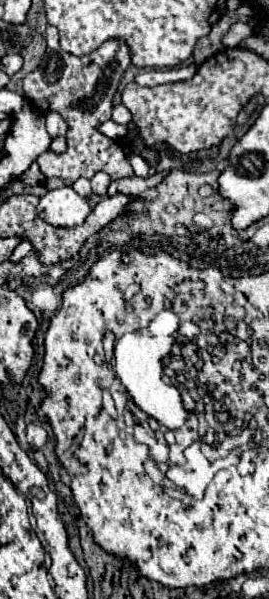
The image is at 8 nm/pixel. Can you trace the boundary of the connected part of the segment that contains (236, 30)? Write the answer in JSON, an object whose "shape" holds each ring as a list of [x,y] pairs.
{"shape":[[[245,23],[233,25],[233,27],[229,29],[229,33],[225,35],[223,45],[225,45],[225,47],[237,47],[237,45],[239,45],[245,37],[249,37],[249,35],[253,35],[253,29],[251,29],[249,25],[245,25]]]}

